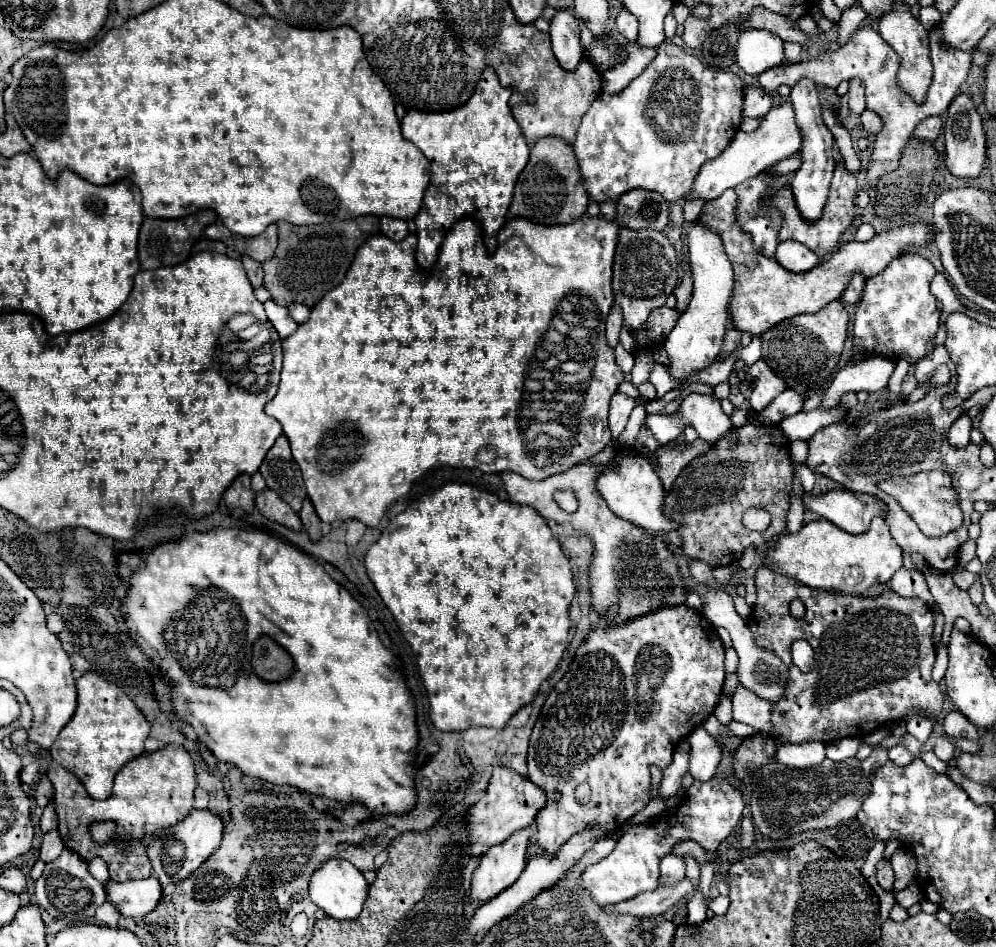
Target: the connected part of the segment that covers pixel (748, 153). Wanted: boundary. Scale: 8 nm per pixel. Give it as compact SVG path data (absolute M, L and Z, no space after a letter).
M781 104L781 106L773 106L765 120L761 122L761 126L755 132L737 132L733 136L733 140L729 142L729 146L713 160L707 160L707 164L701 166L691 194L687 194L687 198L691 200L713 200L719 198L725 190L739 186L741 182L761 174L763 170L771 168L773 164L777 164L783 158L789 158L791 154L797 154L801 146L801 132L795 124L795 114L793 114L793 106L791 104Z

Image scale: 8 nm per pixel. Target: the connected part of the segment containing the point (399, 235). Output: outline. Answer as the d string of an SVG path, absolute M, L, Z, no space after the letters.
M381 216L381 232L389 238L403 240L407 236L407 224L403 220L395 220L391 216Z

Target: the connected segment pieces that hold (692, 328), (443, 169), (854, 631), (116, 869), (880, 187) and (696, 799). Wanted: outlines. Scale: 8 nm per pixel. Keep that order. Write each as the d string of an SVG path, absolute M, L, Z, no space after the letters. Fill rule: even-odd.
M697 220L687 234L687 246L695 280L693 298L665 340L665 350L669 354L669 372L675 378L687 378L693 370L707 368L717 360L721 354L725 324L729 320L729 302L733 298L733 268L723 250L719 234Z
M481 74L475 94L463 106L449 112L409 110L403 116L403 138L413 142L431 164L431 182L425 190L423 206L415 216L419 266L431 268L435 264L443 234L459 218L473 216L489 236L495 236L505 224L515 182L529 160L529 146L509 106L511 94L513 88L501 86L495 74Z
M761 564L757 568L755 586L757 602L751 616L747 618L747 626L755 634L755 644L765 646L773 654L779 654L781 662L789 666L789 680L785 696L779 698L779 702L773 702L771 708L773 734L763 734L755 730L751 736L743 738L743 742L733 752L729 766L739 782L751 782L755 768L763 768L775 762L775 754L781 744L835 744L847 736L865 736L873 730L891 726L893 722L919 712L919 716L925 716L929 720L939 718L943 708L943 692L939 684L931 678L931 668L935 664L935 618L921 598L905 598L893 590L885 590L879 596L871 598L839 594L831 590L815 590L771 570L767 564ZM795 598L805 604L805 616L801 620L795 620L789 614L789 602ZM795 640L807 640L815 652L815 666L807 674L791 662L791 644Z
M169 744L151 754L141 754L129 760L115 776L113 792L105 800L93 800L79 778L67 772L59 762L51 762L47 768L47 778L53 782L53 804L59 818L59 834L65 846L77 852L87 862L95 856L103 858L109 866L109 876L115 882L125 882L133 878L151 876L149 858L139 844L143 834L153 834L161 828L181 822L193 810L193 790L197 788L193 760L183 746ZM89 822L117 822L117 838L107 846L93 844L87 826Z
M913 138L907 142L903 148L901 164L899 170L887 174L875 188L875 194L871 196L871 202L861 210L863 222L869 222L875 226L877 232L903 226L903 224L913 224L919 220L931 222L933 218L933 202L937 196L947 188L957 188L963 184L967 178L955 178L949 170L941 172L941 160L939 160L939 150L933 146L931 140L919 140L913 144Z
M711 778L707 782L693 782L687 792L687 800L677 806L665 810L663 818L653 824L637 824L623 832L613 848L613 852L597 864L587 866L581 874L581 888L593 896L599 906L617 904L629 898L635 898L641 892L649 892L657 888L659 880L659 858L671 852L673 844L679 840L695 840L705 850L713 852L723 838L731 834L737 826L743 812L743 796L737 792L727 780Z

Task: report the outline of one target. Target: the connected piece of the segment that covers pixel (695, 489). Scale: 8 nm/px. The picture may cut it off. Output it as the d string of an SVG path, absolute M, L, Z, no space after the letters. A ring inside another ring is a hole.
M747 422L743 428L733 428L733 430L729 430L717 444L713 444L713 448L711 448L707 454L701 454L699 458L695 458L691 464L687 464L687 466L683 468L683 472L677 476L675 484L671 486L669 494L665 496L663 512L665 512L665 516L667 516L669 520L677 522L677 526L679 526L677 532L679 532L679 536L681 536L681 540L683 540L681 548L683 548L683 554L685 554L685 556L705 560L707 564L711 564L711 566L715 566L715 568L719 568L719 566L729 566L729 564L739 562L743 550L745 550L749 544L753 544L753 546L765 546L765 544L771 542L775 536L779 536L779 534L785 532L785 522L787 522L787 492L791 492L791 482L793 482L793 472L791 472L791 460L789 460L789 440L783 436L781 428L779 428L777 424ZM749 508L761 508L761 510L767 510L767 512L771 514L771 526L769 526L765 532L751 532L751 530L747 530L747 528L743 526L743 514L745 514L745 510L749 510Z

